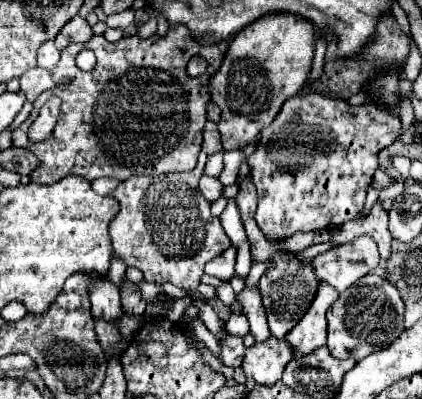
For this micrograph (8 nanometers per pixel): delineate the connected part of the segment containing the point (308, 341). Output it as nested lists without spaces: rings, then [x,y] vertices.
[[[325,282],[319,284],[319,292],[317,292],[311,308],[299,320],[299,324],[285,336],[287,344],[295,350],[297,356],[307,356],[309,352],[325,346],[325,342],[327,342],[325,312],[337,300],[337,296],[339,296],[339,292],[333,286],[329,286]]]

